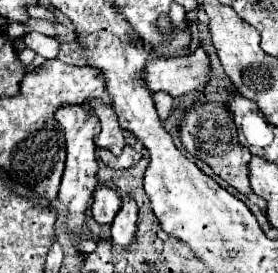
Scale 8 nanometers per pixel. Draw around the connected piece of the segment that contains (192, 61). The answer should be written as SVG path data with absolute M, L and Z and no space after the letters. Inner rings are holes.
M198 47L188 57L152 57L142 69L144 85L148 91L164 91L172 97L184 95L188 91L198 91L208 83L208 55Z

